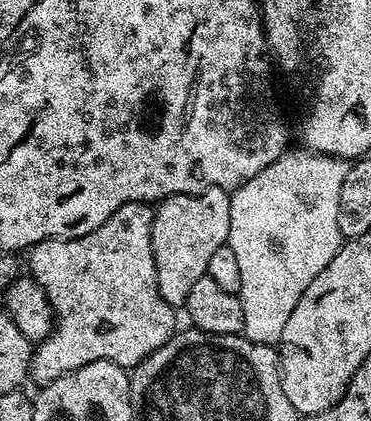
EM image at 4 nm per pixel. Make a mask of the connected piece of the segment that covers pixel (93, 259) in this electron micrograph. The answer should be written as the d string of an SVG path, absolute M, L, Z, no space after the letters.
M126 204L96 232L72 240L42 240L31 247L26 267L27 264L31 267L31 279L45 290L57 321L57 327L34 349L31 359L30 375L34 379L36 376L43 386L98 360L109 360L131 370L134 364L142 365L159 349L172 343L177 312L165 302L159 289L155 250L151 245L152 225L153 212L147 204Z

